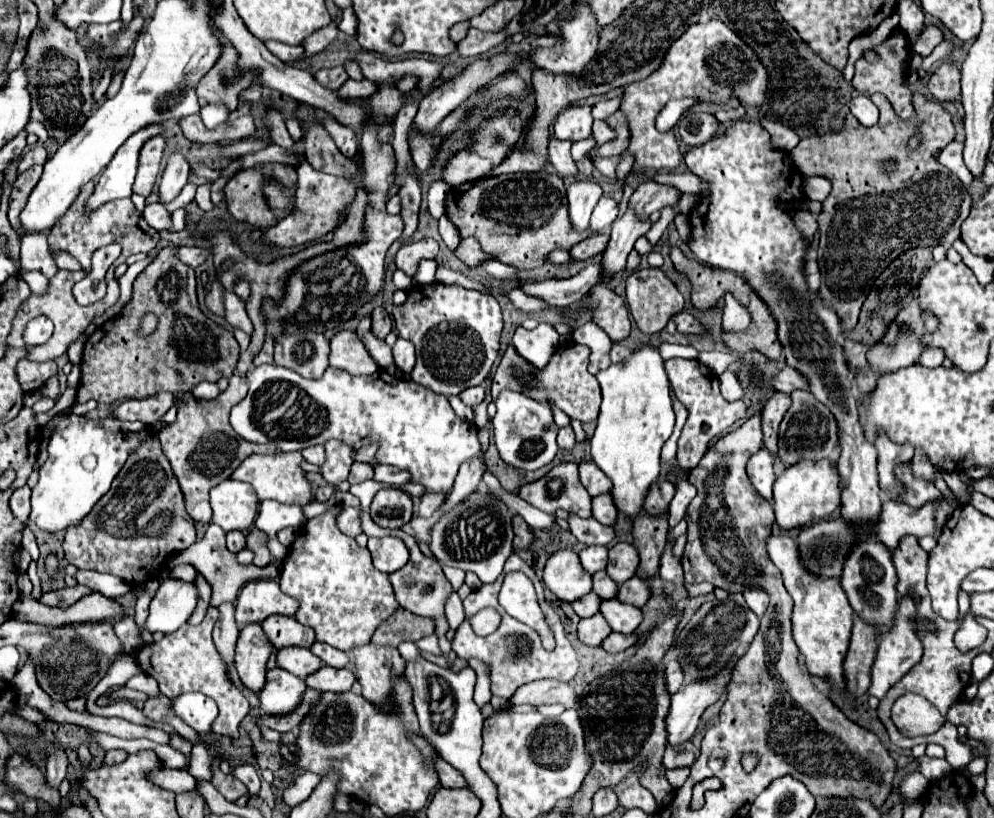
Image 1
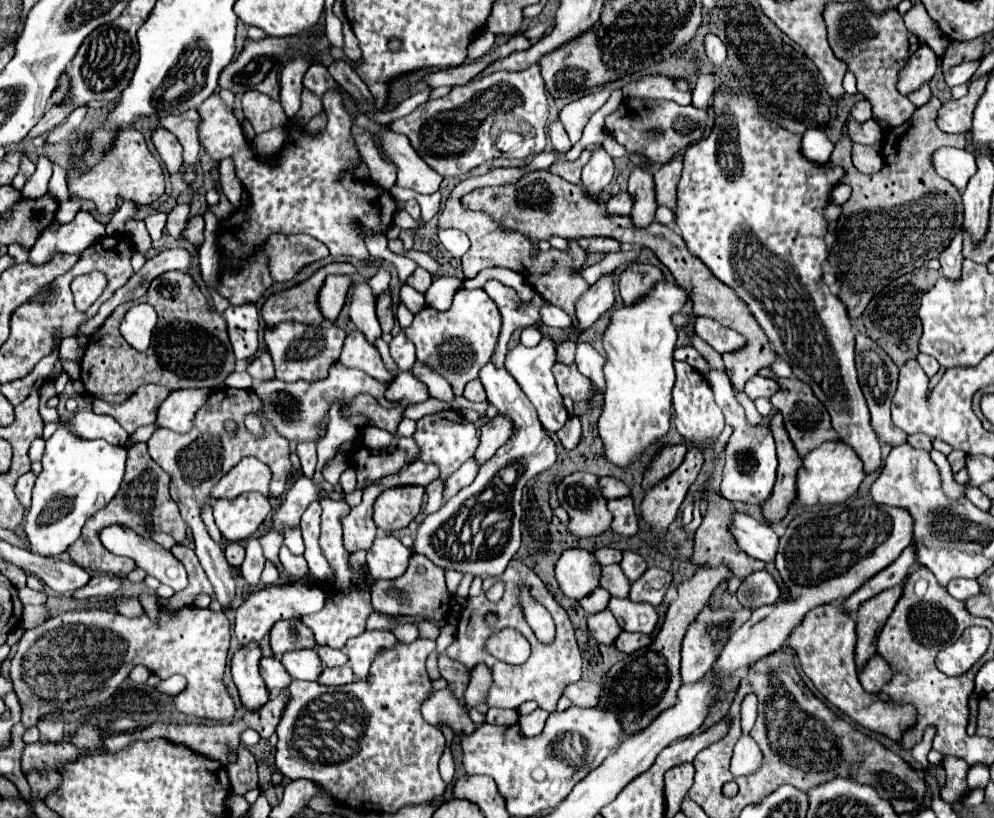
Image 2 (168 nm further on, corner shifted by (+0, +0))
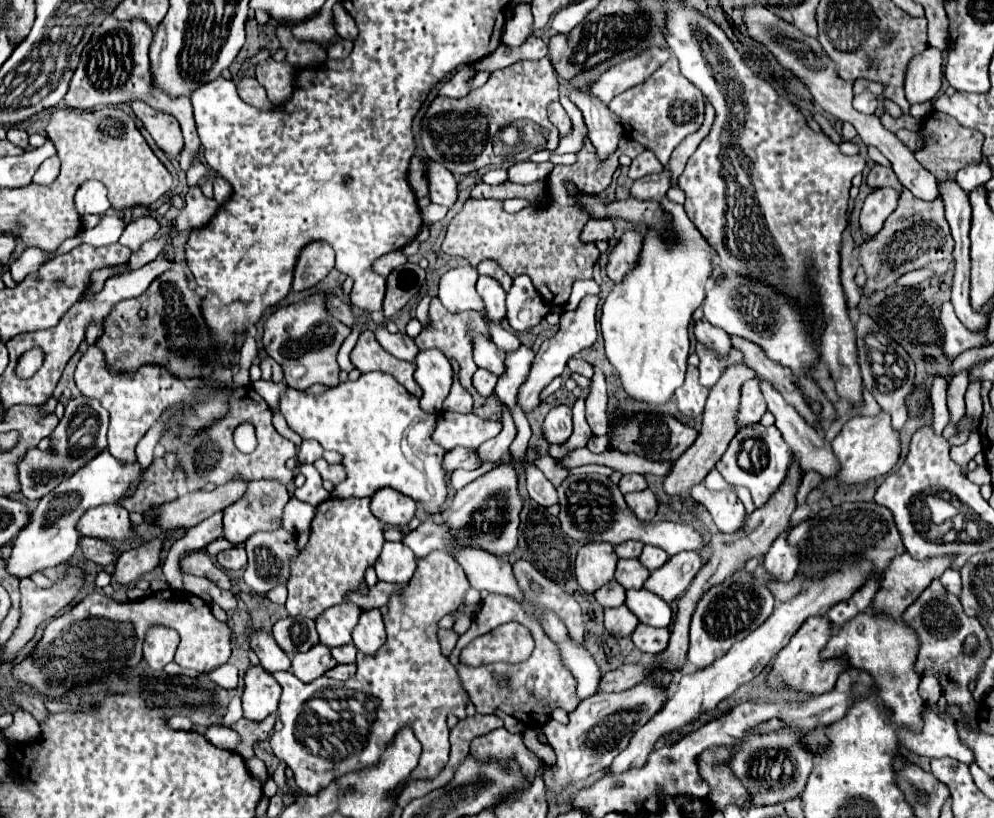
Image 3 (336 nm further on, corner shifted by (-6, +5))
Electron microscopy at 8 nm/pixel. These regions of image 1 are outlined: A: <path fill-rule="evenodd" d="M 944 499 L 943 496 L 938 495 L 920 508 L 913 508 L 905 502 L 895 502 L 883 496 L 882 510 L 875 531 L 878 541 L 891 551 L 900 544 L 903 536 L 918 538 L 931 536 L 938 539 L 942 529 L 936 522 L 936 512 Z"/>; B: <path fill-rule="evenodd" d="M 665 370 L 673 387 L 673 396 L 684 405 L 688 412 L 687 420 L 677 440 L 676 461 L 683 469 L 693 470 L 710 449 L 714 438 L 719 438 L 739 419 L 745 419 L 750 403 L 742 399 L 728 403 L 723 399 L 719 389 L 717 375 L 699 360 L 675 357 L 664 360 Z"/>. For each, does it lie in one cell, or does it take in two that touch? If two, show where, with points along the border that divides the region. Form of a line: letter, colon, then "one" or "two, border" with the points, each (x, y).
A: one
B: one

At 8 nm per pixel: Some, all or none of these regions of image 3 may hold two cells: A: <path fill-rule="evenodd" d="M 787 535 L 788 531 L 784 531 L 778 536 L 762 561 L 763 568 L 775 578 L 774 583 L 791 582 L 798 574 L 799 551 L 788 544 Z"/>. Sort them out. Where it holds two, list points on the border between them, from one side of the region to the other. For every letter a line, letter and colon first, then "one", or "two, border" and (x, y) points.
A: one

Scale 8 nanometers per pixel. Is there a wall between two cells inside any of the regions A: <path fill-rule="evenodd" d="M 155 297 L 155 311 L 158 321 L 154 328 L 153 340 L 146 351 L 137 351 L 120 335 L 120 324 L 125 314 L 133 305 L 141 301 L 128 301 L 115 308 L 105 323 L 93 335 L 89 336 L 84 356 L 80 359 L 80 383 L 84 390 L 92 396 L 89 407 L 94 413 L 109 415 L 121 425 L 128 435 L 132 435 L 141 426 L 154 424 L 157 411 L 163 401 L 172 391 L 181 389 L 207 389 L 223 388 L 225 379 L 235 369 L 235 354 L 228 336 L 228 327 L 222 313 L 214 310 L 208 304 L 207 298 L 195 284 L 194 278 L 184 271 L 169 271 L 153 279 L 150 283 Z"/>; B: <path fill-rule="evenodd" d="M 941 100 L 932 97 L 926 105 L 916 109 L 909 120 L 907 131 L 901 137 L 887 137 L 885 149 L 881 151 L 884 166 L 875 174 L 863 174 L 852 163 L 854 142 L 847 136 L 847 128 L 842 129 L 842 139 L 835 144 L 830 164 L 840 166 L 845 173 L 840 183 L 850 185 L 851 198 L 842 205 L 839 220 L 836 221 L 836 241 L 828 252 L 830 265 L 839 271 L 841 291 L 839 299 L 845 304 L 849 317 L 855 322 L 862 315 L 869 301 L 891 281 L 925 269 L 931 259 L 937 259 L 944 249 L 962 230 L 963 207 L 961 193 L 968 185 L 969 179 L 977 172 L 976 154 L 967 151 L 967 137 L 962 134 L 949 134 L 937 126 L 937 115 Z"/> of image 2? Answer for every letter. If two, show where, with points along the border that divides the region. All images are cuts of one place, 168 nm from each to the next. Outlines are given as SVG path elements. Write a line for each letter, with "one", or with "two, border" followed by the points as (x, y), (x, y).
A: two, border (172, 390), (161, 384), (149, 383), (141, 384), (120, 402), (92, 396)
B: two, border (965, 149), (946, 145), (940, 147), (932, 157), (935, 171), (961, 192)

